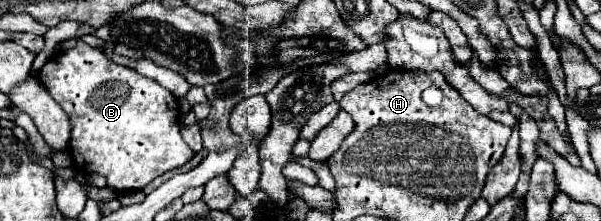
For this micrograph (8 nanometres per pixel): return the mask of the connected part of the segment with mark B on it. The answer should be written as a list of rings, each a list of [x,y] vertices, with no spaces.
[[[77,41],[75,49],[49,59],[41,67],[39,79],[69,117],[69,153],[79,173],[99,173],[107,179],[107,187],[115,191],[137,191],[149,185],[157,175],[181,167],[193,157],[193,151],[179,133],[179,103],[173,93],[161,87],[157,81],[139,75],[135,69],[111,61],[99,49]]]

